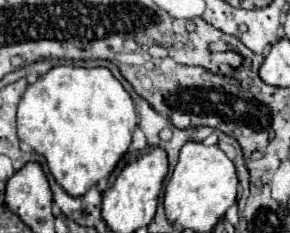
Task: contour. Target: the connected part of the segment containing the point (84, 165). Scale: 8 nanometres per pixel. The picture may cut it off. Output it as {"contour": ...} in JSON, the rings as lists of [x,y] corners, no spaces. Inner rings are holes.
{"contour":[[[53,67],[49,73],[45,73],[33,85],[27,87],[17,107],[19,141],[27,143],[35,153],[45,157],[49,173],[71,197],[85,195],[93,185],[99,183],[99,179],[111,175],[121,157],[127,153],[135,127],[137,111],[133,99],[107,67]]]}

